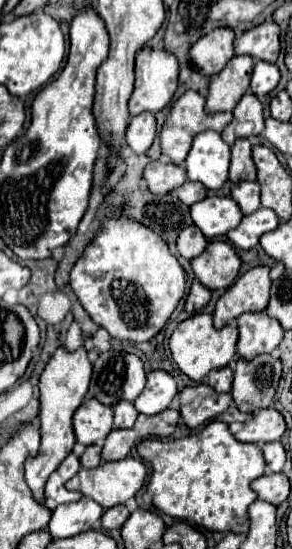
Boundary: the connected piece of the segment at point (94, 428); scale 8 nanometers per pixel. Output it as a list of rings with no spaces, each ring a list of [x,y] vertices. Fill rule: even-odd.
[[[87,399],[73,415],[75,437],[83,445],[103,443],[103,439],[113,429],[113,409],[99,403],[97,399]]]

